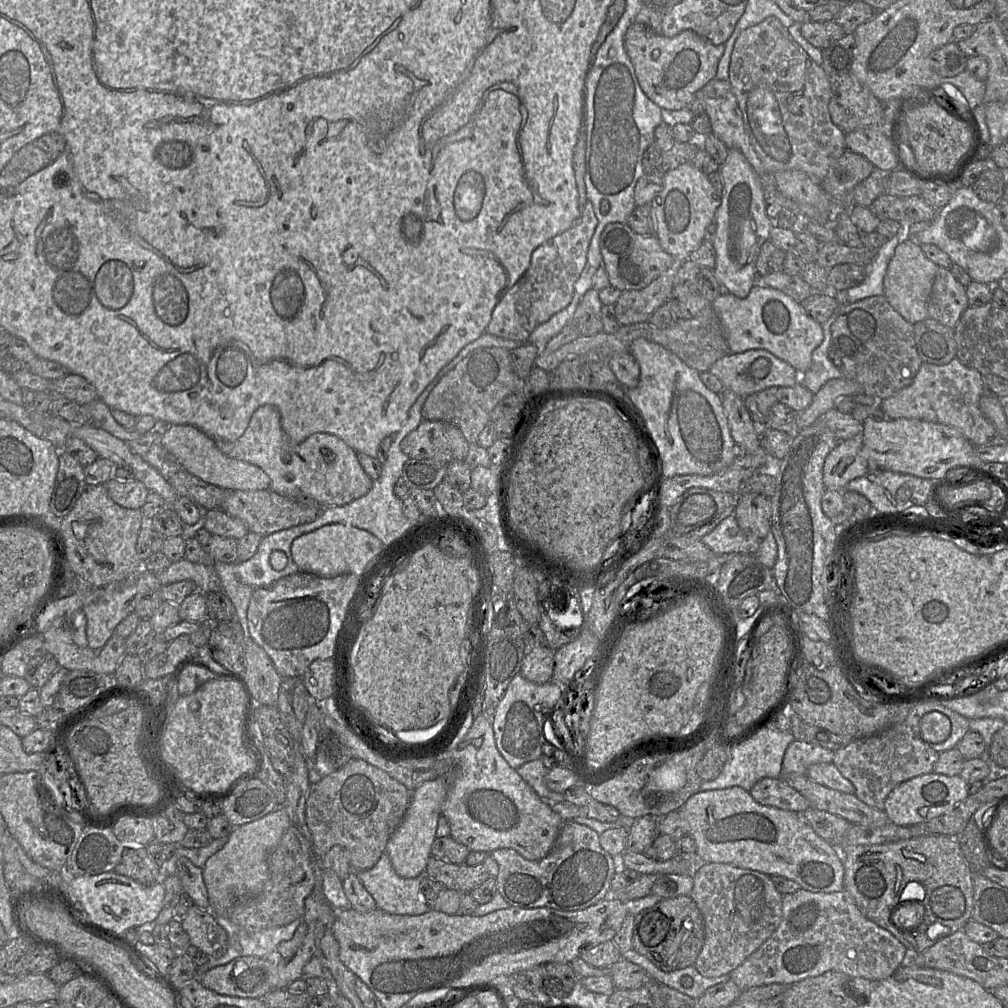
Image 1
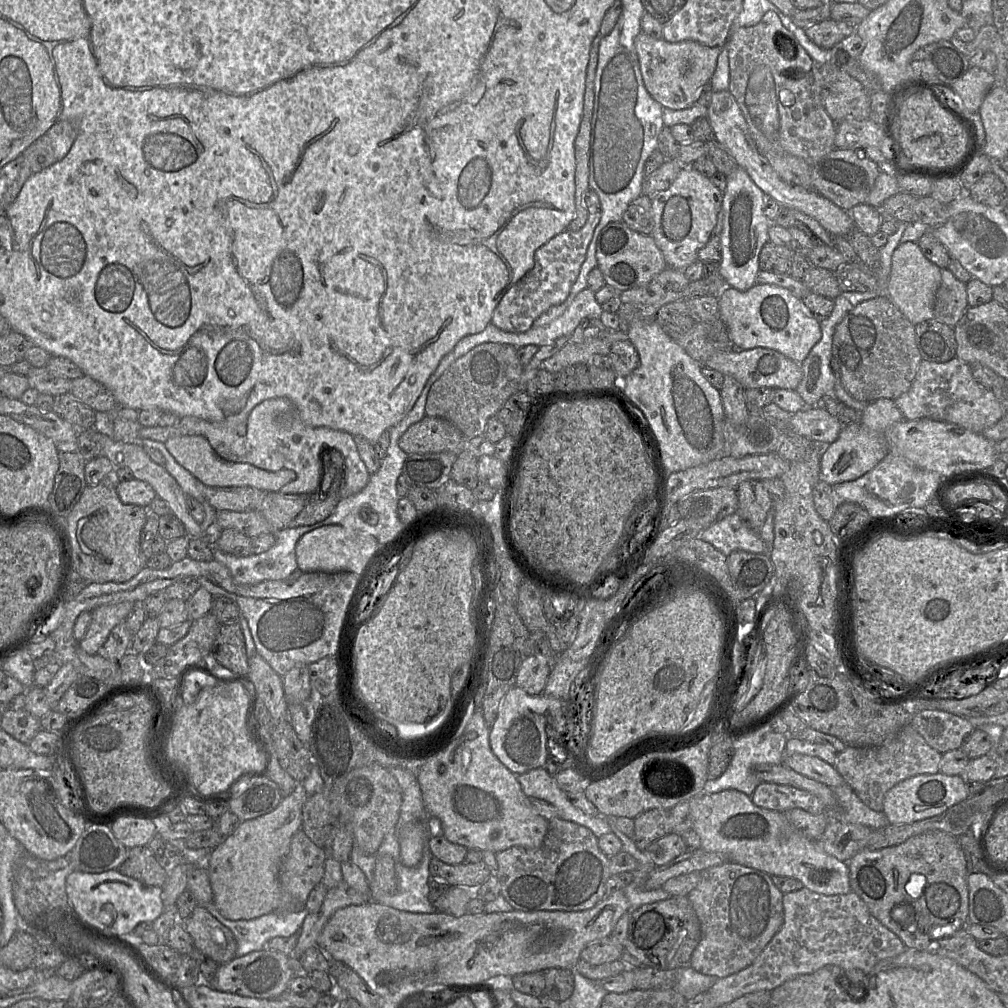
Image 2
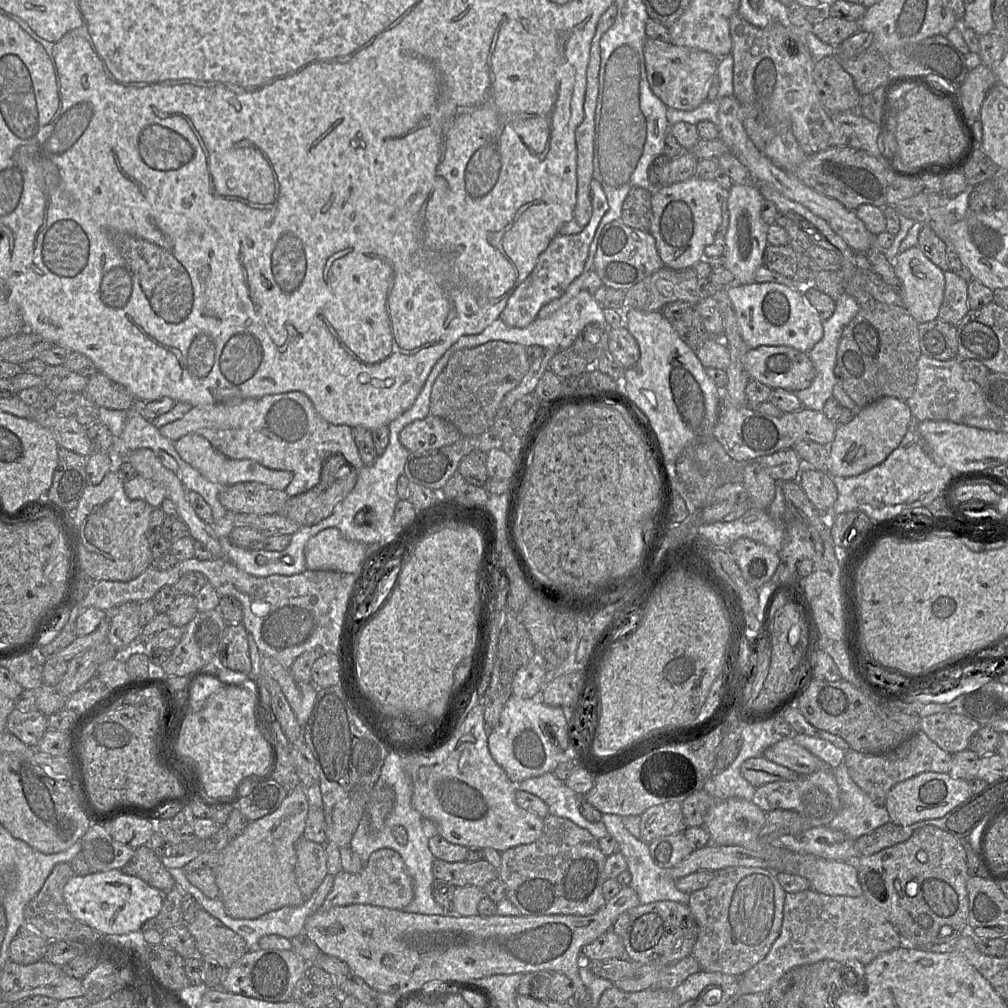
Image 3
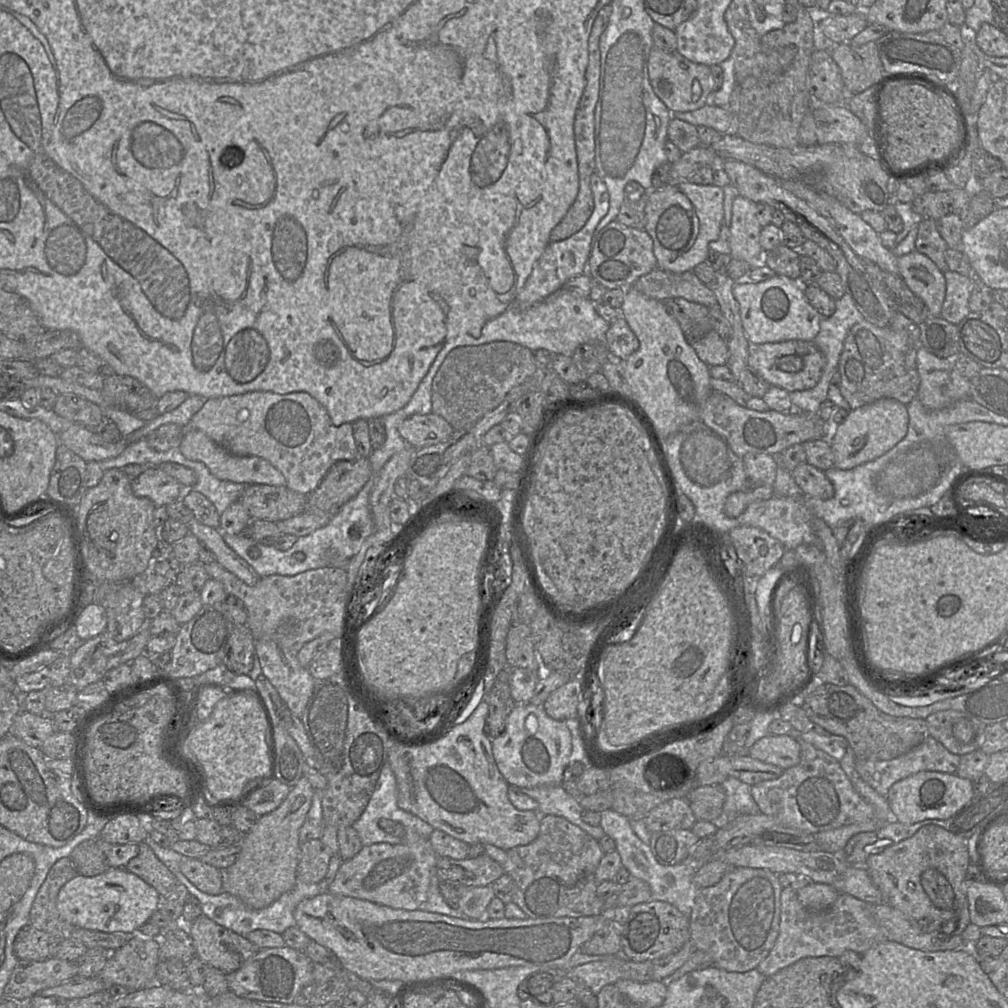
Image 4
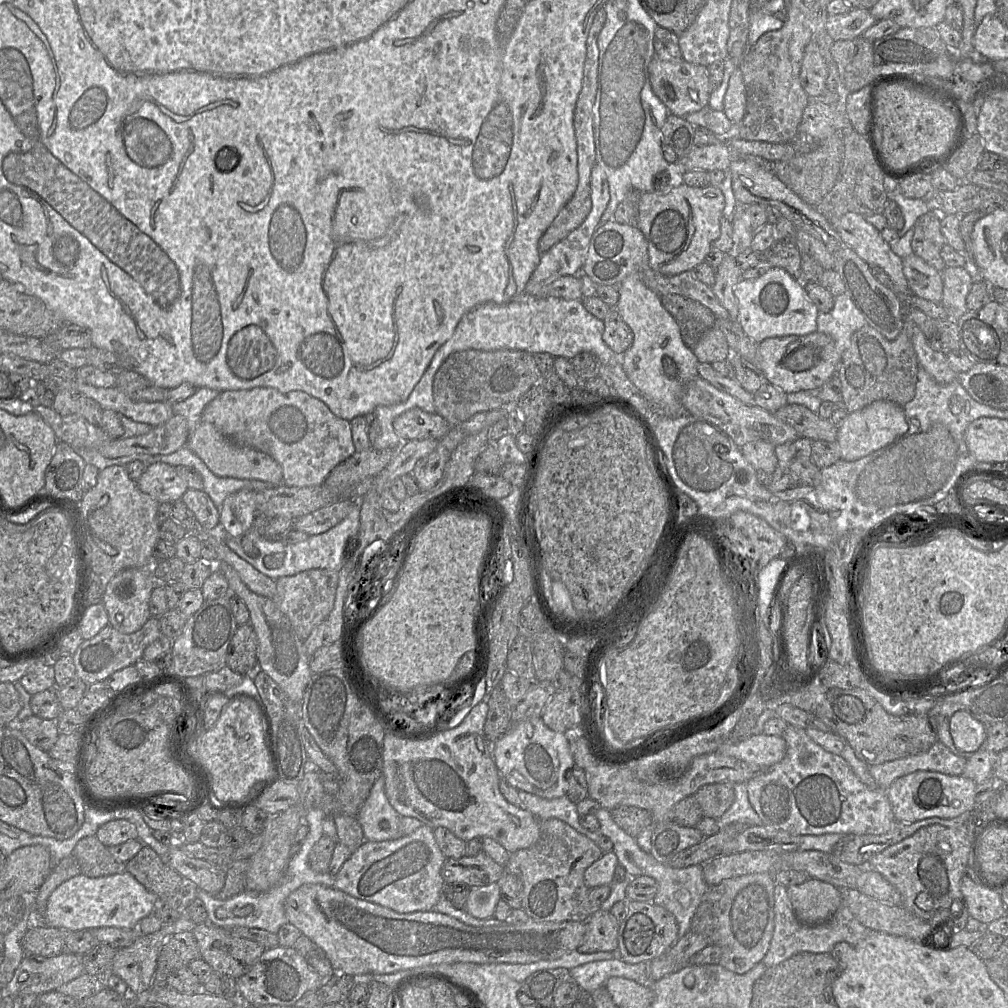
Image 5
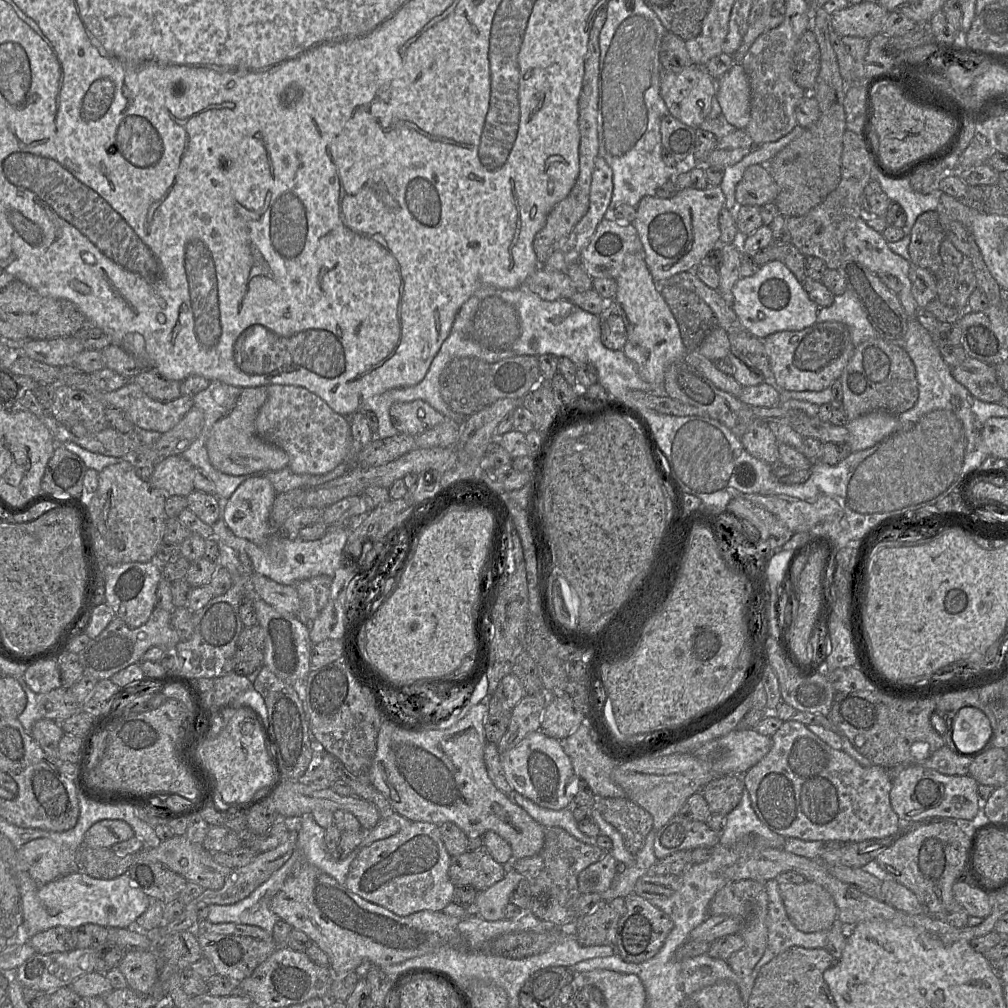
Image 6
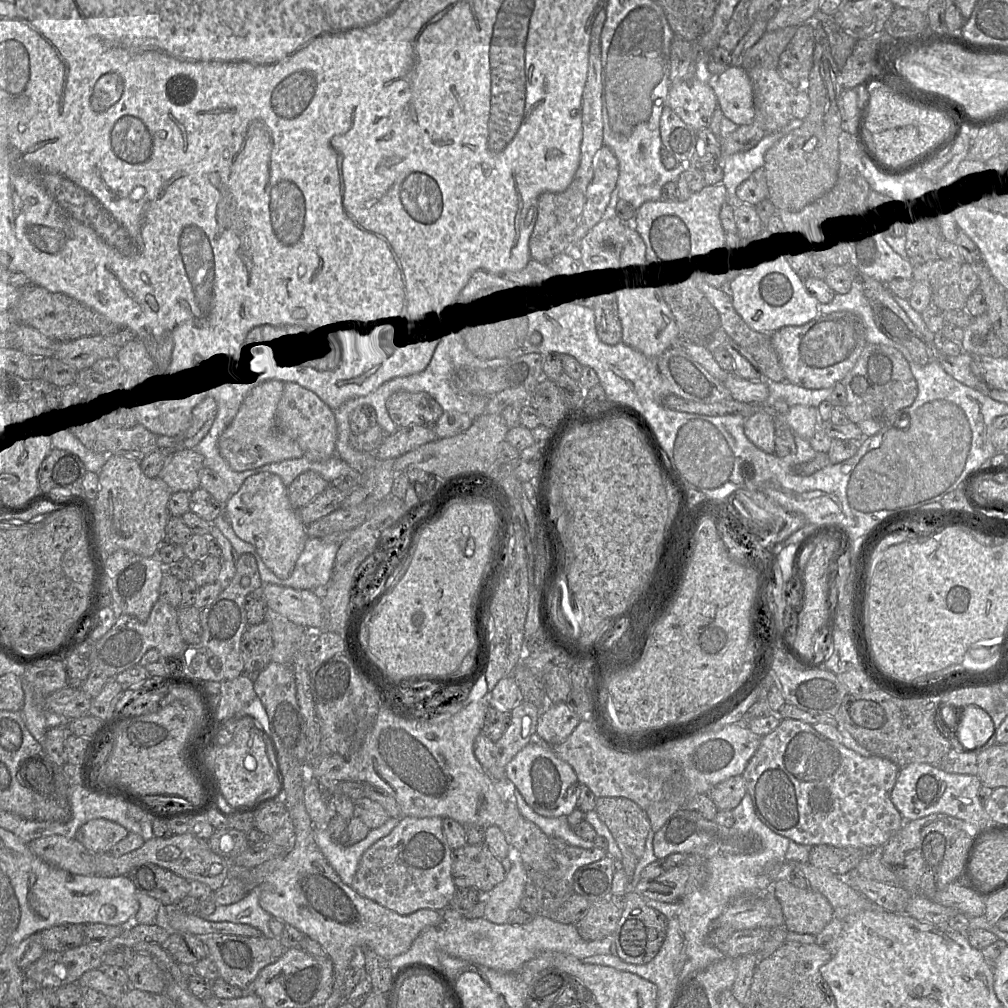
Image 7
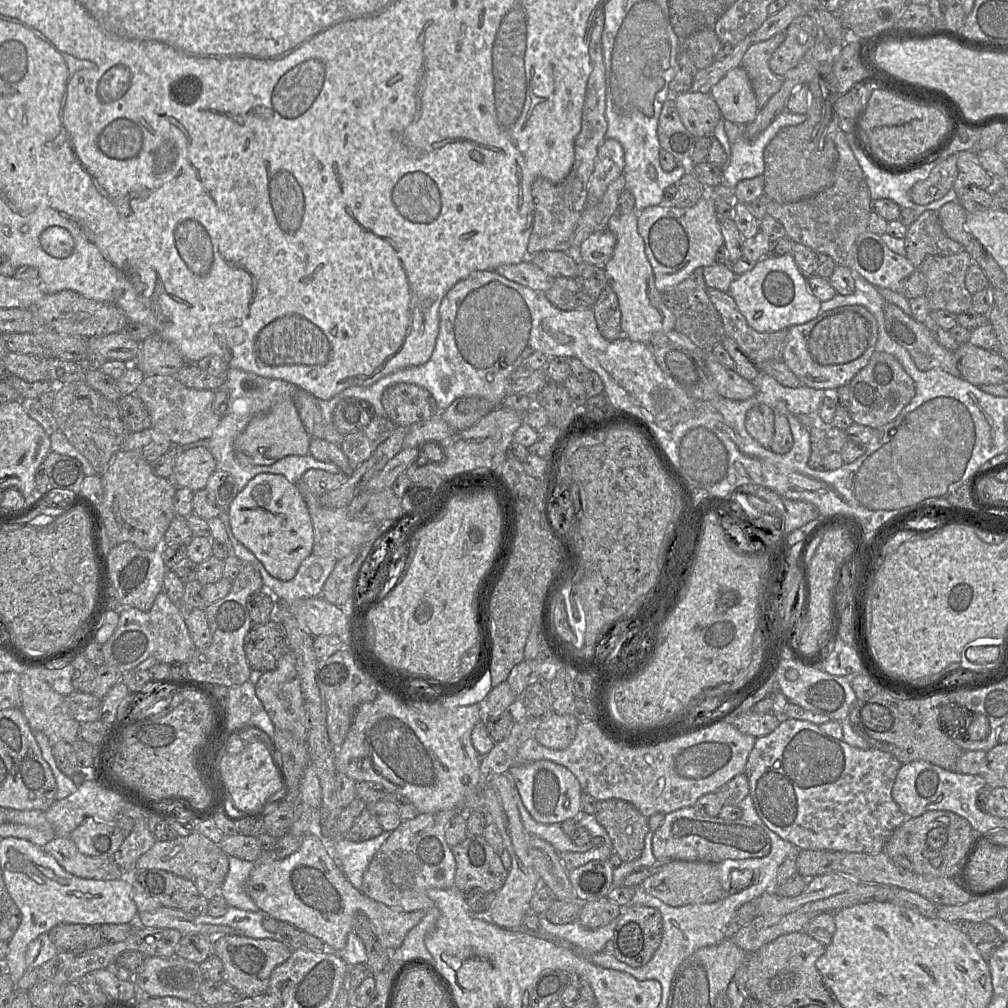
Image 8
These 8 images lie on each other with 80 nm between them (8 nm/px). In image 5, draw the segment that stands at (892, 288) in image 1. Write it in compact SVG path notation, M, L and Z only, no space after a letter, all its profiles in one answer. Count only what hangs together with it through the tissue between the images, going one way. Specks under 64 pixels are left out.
M911 254L903 258L903 272L910 292L935 303L941 303L943 279L941 272L928 265L922 258Z

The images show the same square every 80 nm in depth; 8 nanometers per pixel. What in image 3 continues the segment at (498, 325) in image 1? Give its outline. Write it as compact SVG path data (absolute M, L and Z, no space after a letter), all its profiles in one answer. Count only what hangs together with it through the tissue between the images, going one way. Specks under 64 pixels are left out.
M594 178L590 183L590 193L593 211L587 226L579 234L557 235L540 254L535 268L511 294L500 314L499 318L506 325L518 328L528 326L537 318L539 310L544 305L561 297L573 280L583 272L595 231L609 209L606 194Z

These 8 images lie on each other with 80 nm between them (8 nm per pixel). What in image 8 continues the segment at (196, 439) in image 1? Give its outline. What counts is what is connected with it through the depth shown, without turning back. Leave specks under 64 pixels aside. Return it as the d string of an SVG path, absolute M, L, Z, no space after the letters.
M290 391L278 394L271 407L264 413L255 416L236 437L233 445L236 460L241 465L271 465L287 455L309 454L311 437L306 432Z

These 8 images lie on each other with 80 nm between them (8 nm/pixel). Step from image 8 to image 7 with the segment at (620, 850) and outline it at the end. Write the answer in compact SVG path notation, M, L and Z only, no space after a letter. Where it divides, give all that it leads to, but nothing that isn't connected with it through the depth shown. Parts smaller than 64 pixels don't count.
M599 797L596 798L595 811L622 853L623 870L632 877L651 830L645 810L625 797Z

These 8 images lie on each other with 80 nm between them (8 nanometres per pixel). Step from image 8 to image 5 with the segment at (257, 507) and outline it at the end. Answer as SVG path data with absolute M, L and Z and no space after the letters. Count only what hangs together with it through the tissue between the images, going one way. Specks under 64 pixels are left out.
M240 490L224 500L220 507L220 529L231 537L242 537L256 516L256 493Z

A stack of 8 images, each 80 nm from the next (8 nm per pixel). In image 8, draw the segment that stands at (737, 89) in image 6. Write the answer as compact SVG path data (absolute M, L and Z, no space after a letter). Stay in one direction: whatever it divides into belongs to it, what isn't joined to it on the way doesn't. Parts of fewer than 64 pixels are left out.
M742 66L728 71L712 87L710 94L717 103L723 119L741 127L752 122L758 114L759 107L751 81Z

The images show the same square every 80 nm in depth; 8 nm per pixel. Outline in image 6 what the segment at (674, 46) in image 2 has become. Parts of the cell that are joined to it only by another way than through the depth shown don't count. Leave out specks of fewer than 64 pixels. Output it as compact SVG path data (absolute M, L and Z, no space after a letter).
M692 64L681 71L661 72L660 96L669 114L694 129L708 118L715 94L716 80L703 66Z

